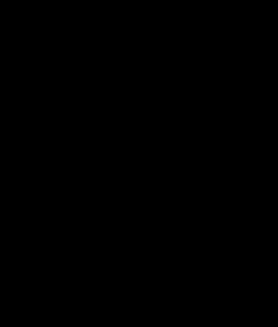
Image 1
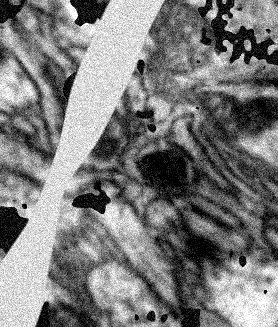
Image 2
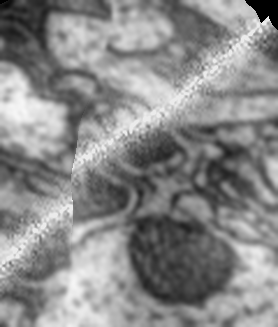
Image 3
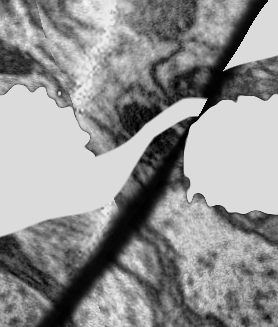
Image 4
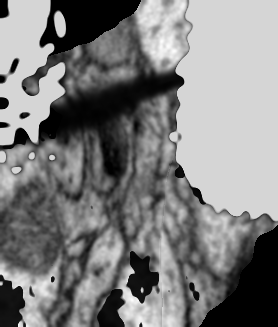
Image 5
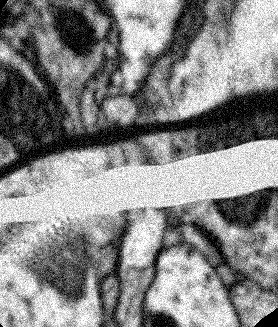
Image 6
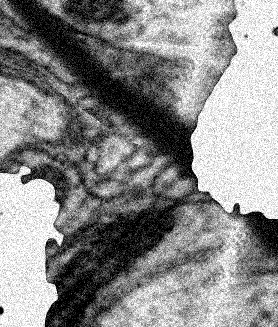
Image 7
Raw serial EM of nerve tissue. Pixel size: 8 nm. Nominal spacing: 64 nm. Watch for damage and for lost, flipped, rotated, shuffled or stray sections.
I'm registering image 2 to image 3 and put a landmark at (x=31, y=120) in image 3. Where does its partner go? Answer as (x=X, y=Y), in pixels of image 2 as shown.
(x=249, y=296)

